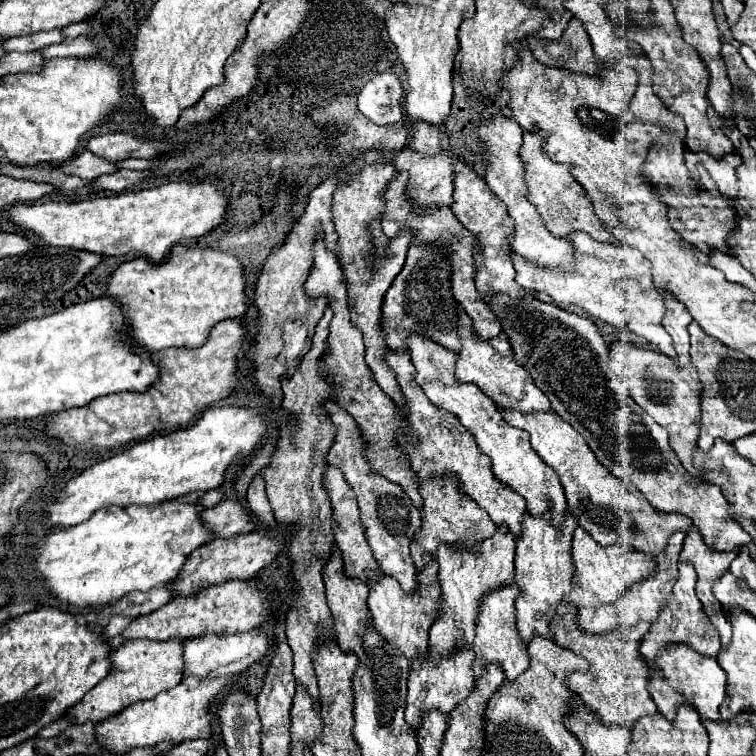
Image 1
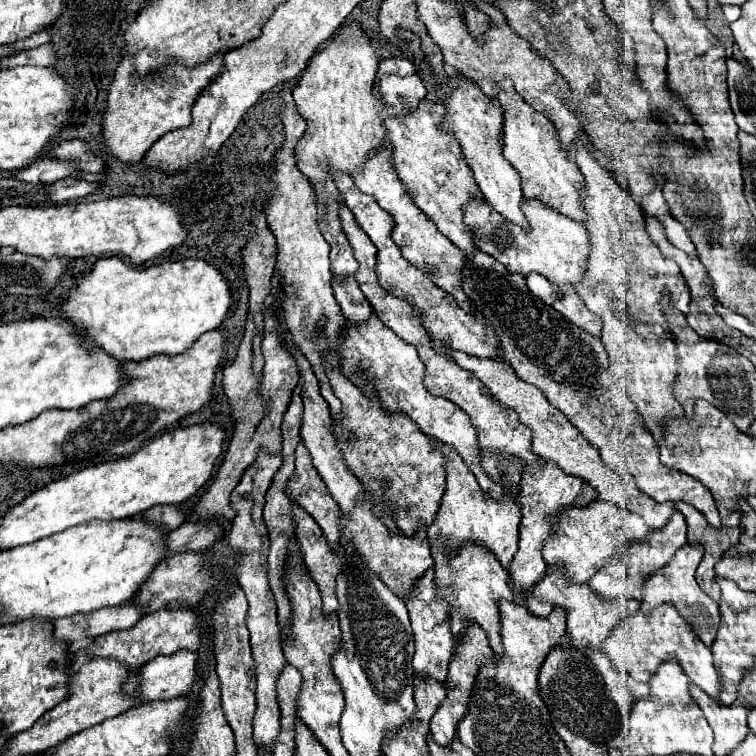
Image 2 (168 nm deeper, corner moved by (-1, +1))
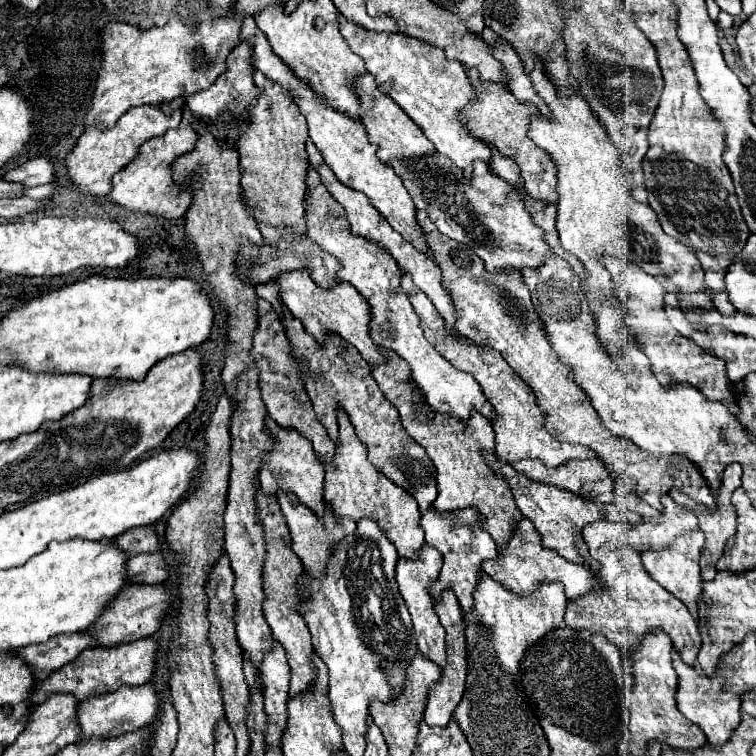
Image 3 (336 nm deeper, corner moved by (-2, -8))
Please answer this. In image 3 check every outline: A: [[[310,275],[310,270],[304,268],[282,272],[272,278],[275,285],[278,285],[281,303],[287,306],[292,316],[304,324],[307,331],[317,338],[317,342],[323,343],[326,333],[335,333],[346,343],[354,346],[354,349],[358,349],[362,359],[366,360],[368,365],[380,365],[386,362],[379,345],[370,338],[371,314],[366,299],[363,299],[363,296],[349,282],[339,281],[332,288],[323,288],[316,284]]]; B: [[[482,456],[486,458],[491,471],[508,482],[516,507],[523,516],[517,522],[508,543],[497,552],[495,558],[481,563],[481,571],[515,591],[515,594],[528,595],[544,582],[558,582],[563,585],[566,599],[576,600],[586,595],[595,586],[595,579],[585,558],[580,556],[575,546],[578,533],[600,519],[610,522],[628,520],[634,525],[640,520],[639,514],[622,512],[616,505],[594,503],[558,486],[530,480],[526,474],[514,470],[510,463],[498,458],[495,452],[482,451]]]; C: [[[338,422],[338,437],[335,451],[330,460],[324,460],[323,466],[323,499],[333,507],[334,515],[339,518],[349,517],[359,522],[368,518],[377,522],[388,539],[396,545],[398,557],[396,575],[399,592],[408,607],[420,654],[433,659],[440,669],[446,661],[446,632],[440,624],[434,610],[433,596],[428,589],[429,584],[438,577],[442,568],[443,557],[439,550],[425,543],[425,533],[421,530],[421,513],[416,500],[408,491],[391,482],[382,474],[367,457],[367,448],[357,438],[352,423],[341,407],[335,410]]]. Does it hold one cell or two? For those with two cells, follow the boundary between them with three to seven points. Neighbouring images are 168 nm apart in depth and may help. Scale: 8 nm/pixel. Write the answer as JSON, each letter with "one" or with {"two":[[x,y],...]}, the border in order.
{"A":"one","B":{"two":[[523,515],[535,528],[544,547],[553,550],[570,561],[586,565]]},"C":{"two":[[424,542],[412,557],[402,556],[400,558]]}}

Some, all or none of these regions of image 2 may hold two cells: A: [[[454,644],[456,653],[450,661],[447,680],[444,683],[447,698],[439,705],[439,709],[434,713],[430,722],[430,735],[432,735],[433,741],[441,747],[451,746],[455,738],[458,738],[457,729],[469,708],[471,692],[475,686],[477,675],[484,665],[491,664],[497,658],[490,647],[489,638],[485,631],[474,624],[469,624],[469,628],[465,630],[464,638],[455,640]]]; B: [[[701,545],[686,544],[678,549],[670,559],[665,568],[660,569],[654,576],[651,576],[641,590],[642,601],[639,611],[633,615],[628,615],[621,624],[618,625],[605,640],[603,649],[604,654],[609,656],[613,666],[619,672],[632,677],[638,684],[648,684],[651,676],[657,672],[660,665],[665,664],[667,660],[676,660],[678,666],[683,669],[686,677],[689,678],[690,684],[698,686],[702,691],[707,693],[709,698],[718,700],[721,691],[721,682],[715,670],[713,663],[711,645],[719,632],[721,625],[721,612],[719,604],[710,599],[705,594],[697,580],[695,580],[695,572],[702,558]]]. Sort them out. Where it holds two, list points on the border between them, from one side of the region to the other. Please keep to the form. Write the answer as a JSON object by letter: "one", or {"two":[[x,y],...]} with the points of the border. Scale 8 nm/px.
{"A":"one","B":{"two":[[640,607],[648,615],[660,604],[670,602],[709,647]]}}

